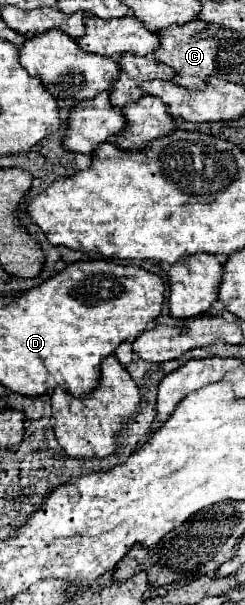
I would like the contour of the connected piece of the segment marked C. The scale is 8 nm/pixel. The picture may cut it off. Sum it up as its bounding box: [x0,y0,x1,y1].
[154,20,218,88]

